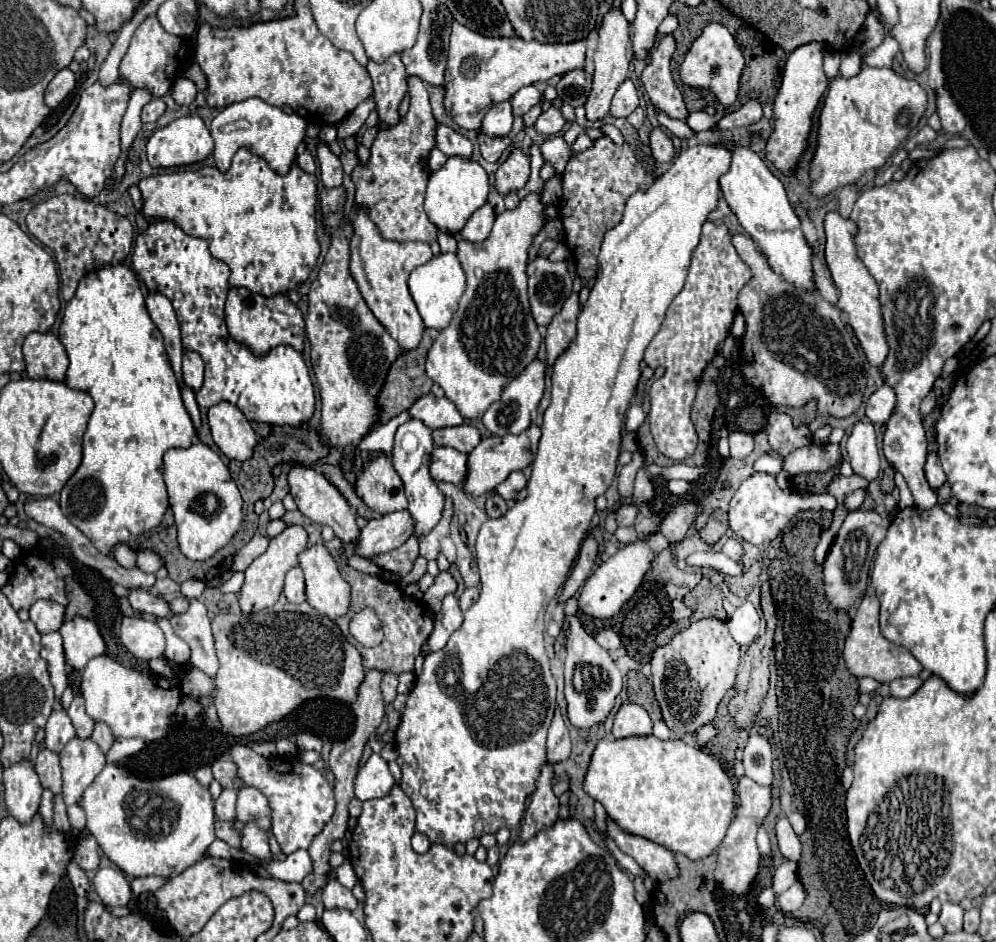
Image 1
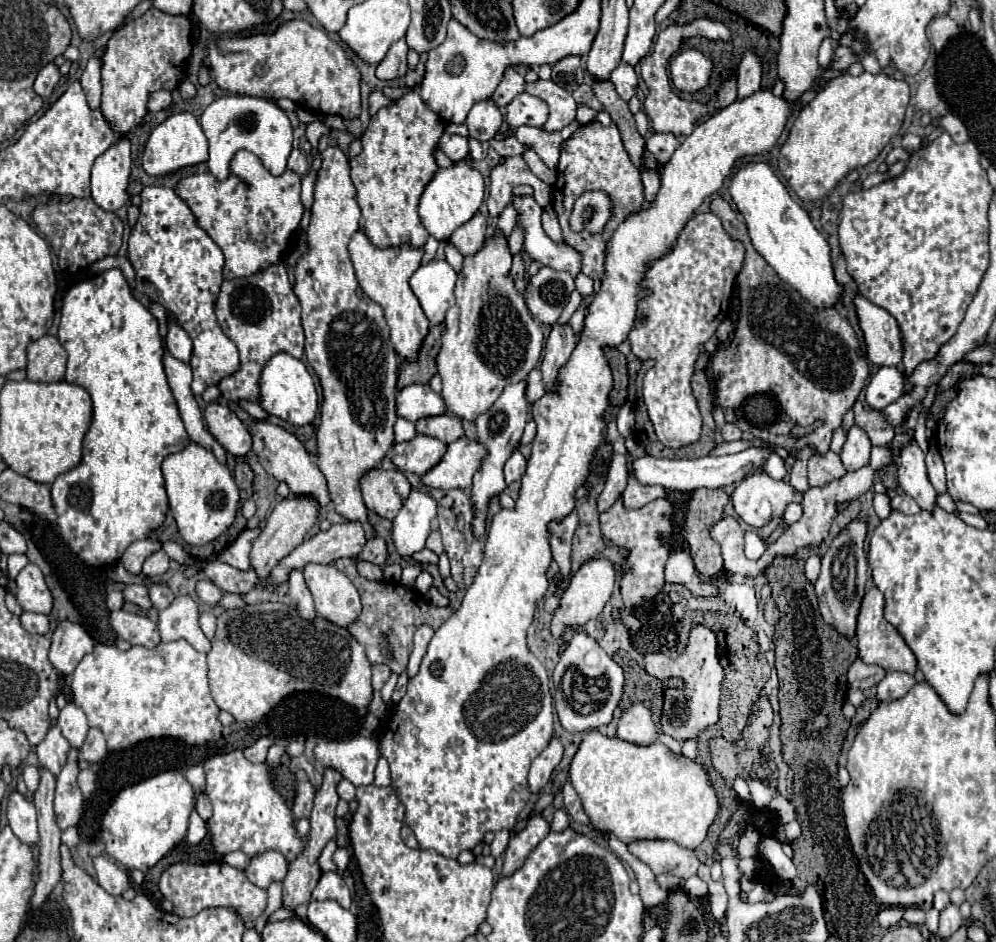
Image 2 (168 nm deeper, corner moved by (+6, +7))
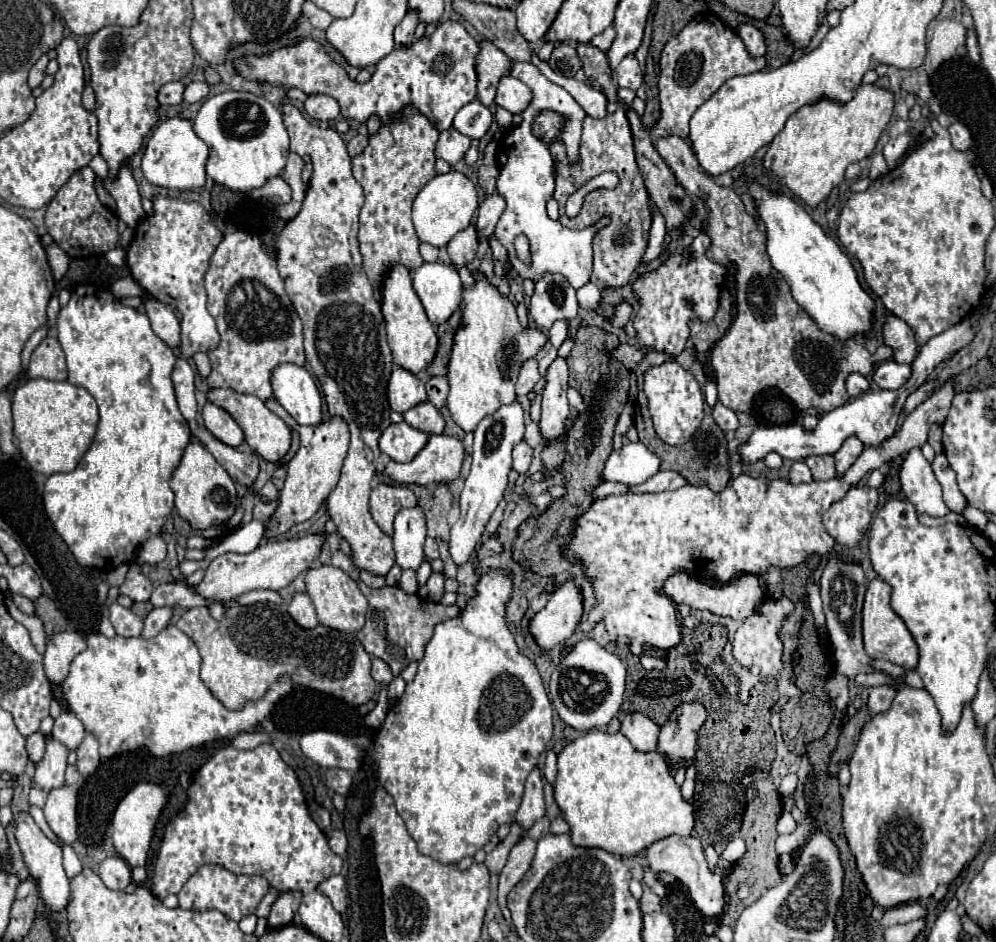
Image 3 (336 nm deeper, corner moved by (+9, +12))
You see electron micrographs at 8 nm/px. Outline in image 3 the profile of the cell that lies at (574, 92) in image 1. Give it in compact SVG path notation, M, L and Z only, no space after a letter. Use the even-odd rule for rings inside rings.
M557 43L549 59L549 65L555 73L563 77L575 77L575 73L581 69L581 61L571 43Z

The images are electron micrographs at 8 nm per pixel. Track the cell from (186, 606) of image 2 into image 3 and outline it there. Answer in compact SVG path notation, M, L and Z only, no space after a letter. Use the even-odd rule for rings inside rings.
M157 607L153 609L147 617L145 617L145 629L143 629L143 637L151 639L155 635L159 635L171 621L173 617L173 609L171 607Z

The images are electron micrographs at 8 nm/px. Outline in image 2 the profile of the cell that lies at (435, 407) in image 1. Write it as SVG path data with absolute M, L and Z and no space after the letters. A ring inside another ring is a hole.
M410 384L398 392L396 412L398 412L398 416L402 416L406 420L416 422L426 416L444 414L446 406L444 406L444 400L428 384L424 384L424 386Z

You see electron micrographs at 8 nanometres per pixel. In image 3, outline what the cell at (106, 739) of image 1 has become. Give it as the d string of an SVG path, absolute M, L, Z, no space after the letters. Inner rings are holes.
M87 733L77 749L77 769L83 777L89 777L99 765L99 741L93 733Z

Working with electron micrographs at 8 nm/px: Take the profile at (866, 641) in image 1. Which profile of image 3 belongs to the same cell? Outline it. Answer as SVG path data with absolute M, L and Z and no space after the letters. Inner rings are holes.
M873 579L867 585L867 593L865 593L865 605L863 605L863 643L865 643L865 651L871 659L885 659L891 661L895 665L901 665L903 669L915 669L917 667L917 645L909 633L909 629L905 627L905 623L899 619L899 615L895 615L889 607L889 599L891 599L891 587L883 581L883 579Z

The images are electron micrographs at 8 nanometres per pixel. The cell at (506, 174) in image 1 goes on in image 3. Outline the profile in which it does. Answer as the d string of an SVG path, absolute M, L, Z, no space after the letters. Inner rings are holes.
M497 191L491 193L491 195L487 195L481 201L479 211L477 211L477 223L475 223L479 239L483 239L483 237L487 239L493 233L499 217L503 213L503 209L505 209L505 201L503 201L503 197L499 197Z

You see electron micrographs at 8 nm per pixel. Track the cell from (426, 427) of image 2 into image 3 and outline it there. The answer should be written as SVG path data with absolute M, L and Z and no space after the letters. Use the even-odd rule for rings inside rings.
M429 401L419 403L417 407L405 411L403 417L405 417L407 425L411 425L419 431L425 431L429 435L441 435L445 429L445 419L443 419L441 411L435 405L431 405Z

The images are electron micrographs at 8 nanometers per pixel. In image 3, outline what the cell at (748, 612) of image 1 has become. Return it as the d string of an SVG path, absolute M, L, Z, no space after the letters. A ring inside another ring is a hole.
M679 569L671 577L667 577L663 591L675 603L683 603L691 609L709 609L717 615L729 615L733 619L747 619L757 609L757 605L761 605L761 601L765 599L765 591L761 589L759 579L755 575L745 575L745 573L731 579L725 585L707 585L707 583L691 577L685 569Z

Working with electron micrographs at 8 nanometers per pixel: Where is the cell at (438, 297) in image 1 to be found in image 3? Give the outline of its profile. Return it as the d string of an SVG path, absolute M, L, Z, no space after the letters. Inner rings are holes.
M423 263L411 271L413 289L433 325L441 325L461 303L461 279L453 265Z

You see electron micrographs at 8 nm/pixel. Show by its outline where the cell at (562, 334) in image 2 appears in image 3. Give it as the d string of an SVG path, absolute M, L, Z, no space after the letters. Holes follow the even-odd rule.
M557 357L547 367L547 377L543 385L543 413L541 413L541 435L551 439L557 437L569 419L569 401L567 401L567 361Z

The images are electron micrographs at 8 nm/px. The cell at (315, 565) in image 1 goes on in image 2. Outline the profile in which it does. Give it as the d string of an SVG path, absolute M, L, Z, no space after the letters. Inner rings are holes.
M310 564L304 570L318 616L342 628L356 622L362 604L356 586L334 564Z

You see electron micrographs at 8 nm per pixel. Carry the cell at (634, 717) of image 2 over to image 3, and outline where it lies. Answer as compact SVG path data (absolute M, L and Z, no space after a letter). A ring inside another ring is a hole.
M629 713L621 721L621 733L637 751L655 751L659 727L645 713Z

